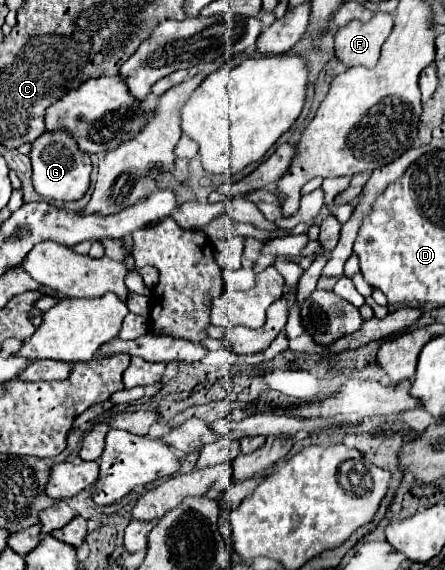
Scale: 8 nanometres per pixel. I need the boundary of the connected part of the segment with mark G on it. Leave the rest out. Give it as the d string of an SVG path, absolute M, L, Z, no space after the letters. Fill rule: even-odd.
M58 129L58 131L44 131L34 143L32 143L32 151L30 151L30 159L32 159L32 181L34 181L34 189L48 199L56 199L56 201L76 201L80 199L88 187L90 187L90 173L92 173L92 161L90 155L84 153L70 131Z

